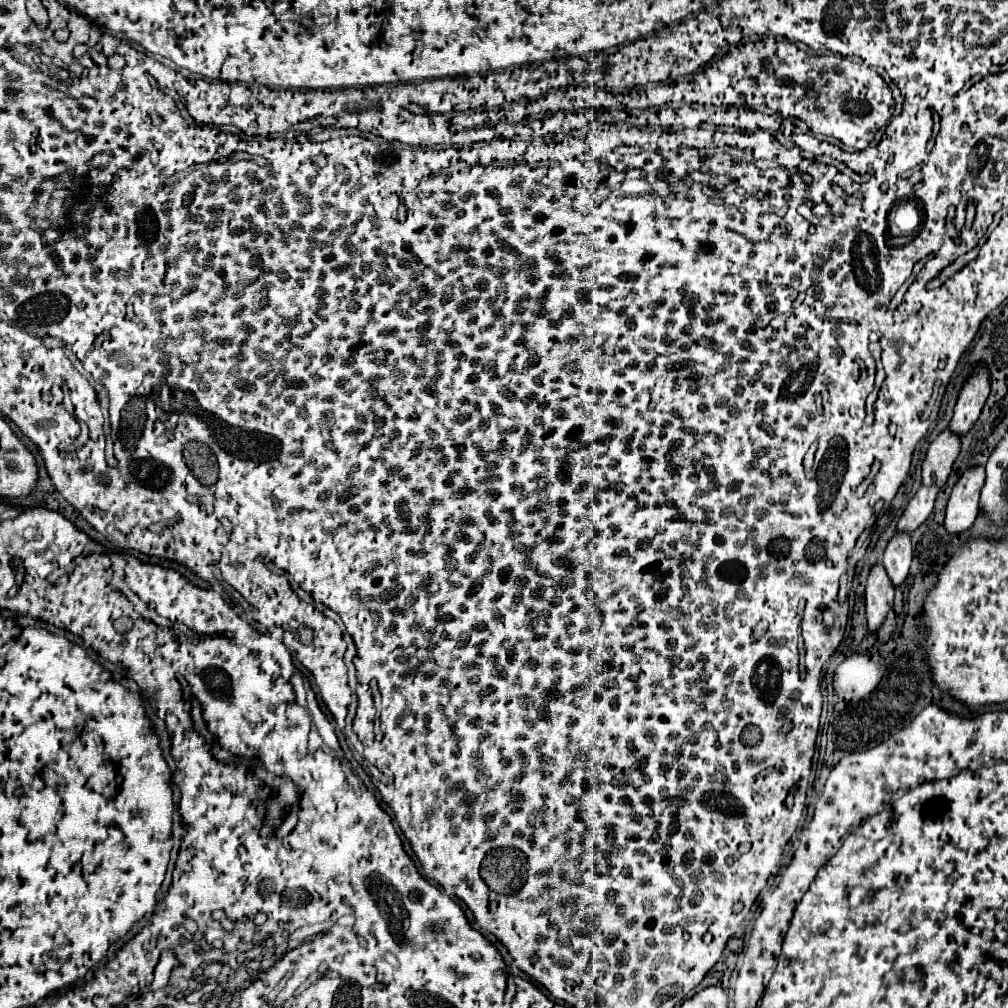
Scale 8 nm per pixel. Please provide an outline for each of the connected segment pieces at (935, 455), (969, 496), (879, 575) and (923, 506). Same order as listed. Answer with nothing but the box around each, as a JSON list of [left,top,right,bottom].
[[923,430,961,488],[945,466,985,536],[865,564,893,632],[899,488,939,534]]

